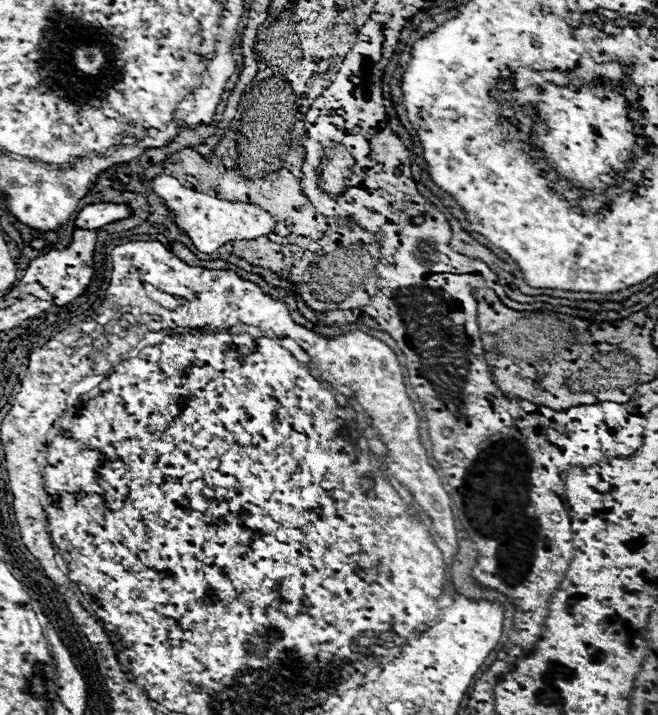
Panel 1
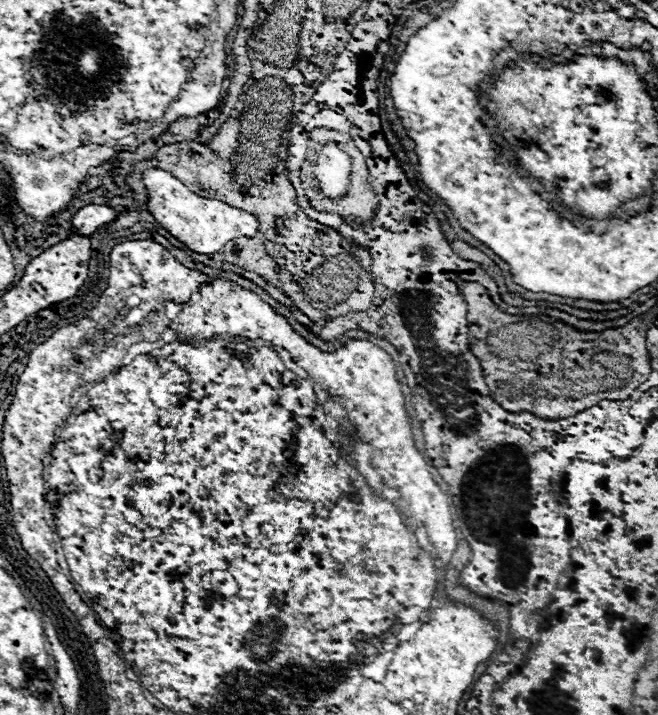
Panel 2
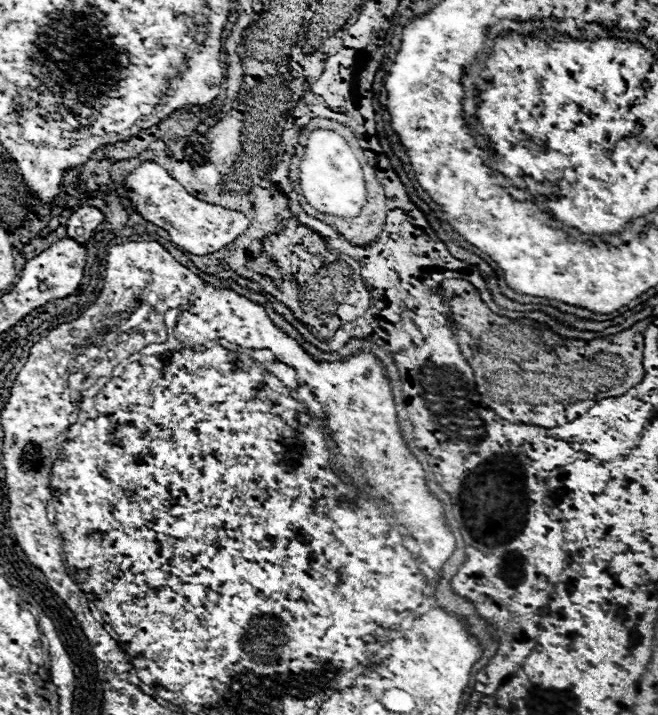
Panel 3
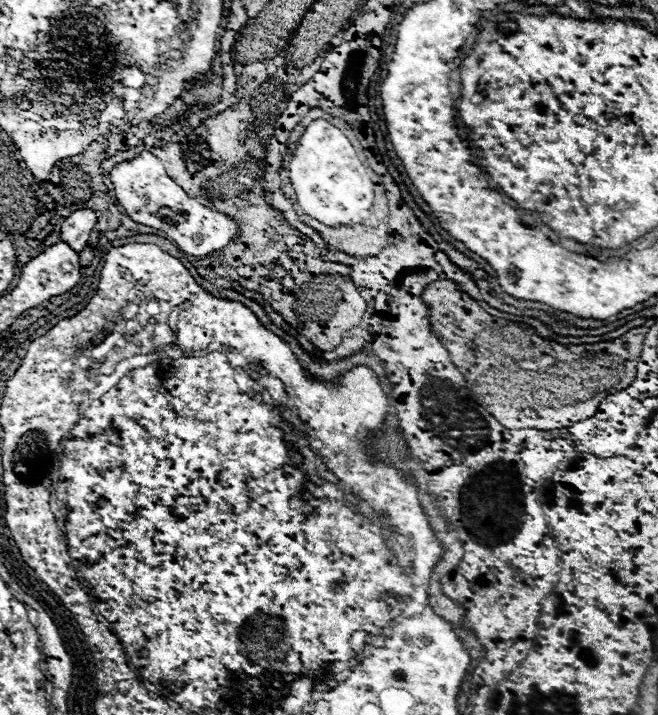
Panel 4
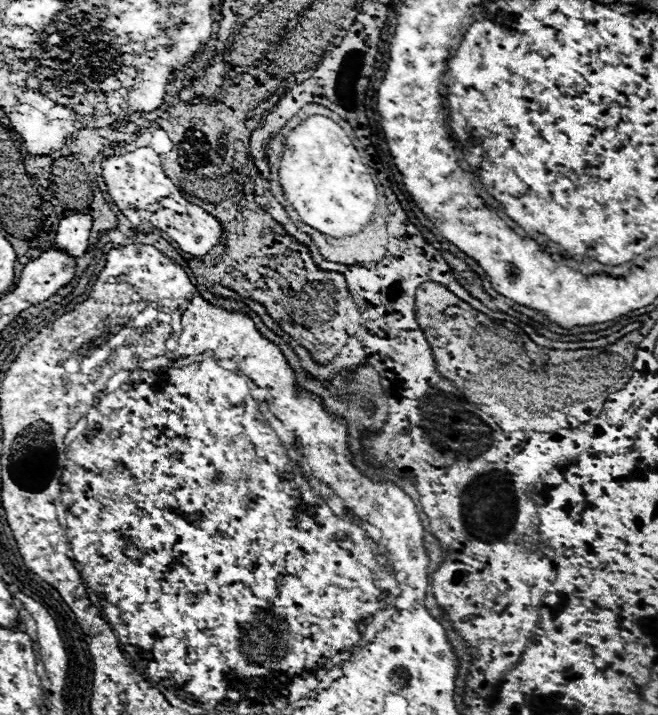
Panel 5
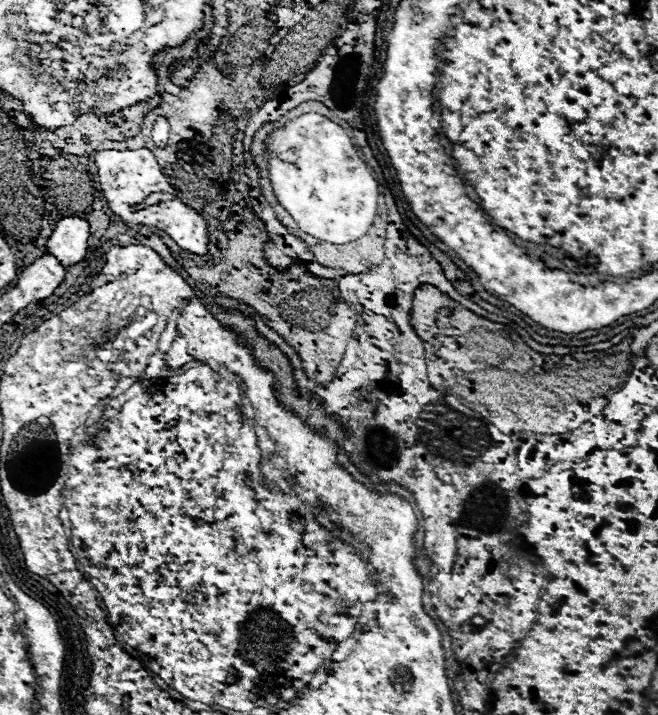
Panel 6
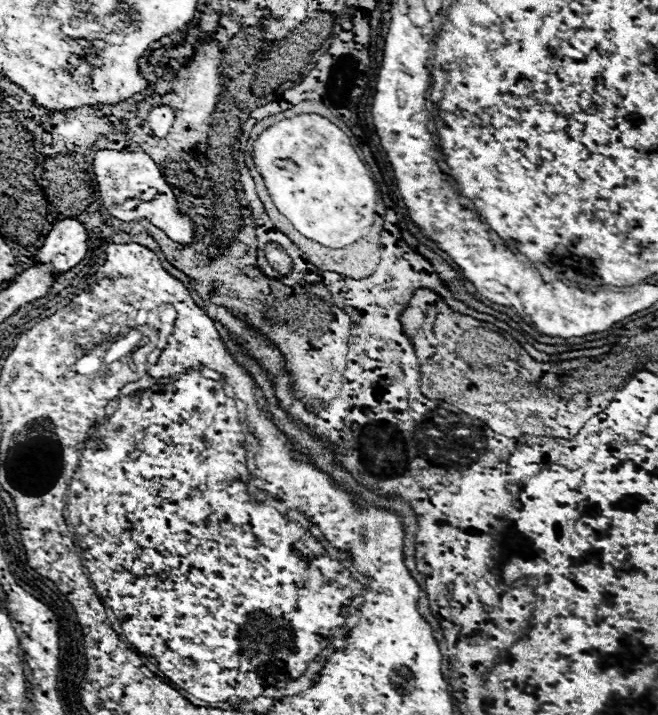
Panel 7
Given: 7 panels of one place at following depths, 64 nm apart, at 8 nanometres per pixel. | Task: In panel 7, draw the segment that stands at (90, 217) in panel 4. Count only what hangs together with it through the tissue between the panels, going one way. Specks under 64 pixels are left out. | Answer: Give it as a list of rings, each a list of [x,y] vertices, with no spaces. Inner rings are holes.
[[[74,218],[54,224],[44,246],[36,254],[36,264],[52,264],[56,274],[68,272],[86,256],[86,228]]]

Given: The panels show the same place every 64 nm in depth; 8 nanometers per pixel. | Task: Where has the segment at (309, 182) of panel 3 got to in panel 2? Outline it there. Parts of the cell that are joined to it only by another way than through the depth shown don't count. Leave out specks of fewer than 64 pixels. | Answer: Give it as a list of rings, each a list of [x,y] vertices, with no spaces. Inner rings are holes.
[[[324,146],[316,156],[314,176],[324,194],[340,196],[350,180],[350,158],[336,146]]]

